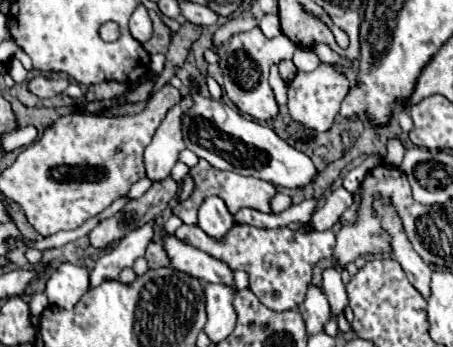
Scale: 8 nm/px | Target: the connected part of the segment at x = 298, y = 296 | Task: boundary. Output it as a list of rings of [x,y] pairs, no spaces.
[[[362,188],[354,192],[354,202],[350,208],[344,210],[344,214],[338,218],[338,222],[326,230],[326,232],[296,232],[290,228],[276,228],[276,230],[262,230],[248,224],[234,224],[232,230],[216,242],[214,238],[208,238],[200,226],[180,226],[176,230],[176,238],[218,258],[224,260],[232,270],[246,270],[250,274],[250,290],[258,296],[258,300],[276,312],[292,310],[304,300],[304,286],[312,282],[312,268],[320,258],[332,258],[332,250],[336,244],[336,234],[344,224],[356,224],[358,220],[358,206],[362,198]]]

